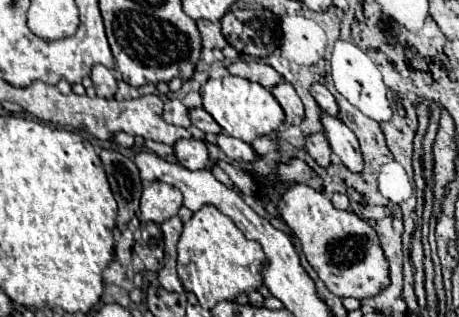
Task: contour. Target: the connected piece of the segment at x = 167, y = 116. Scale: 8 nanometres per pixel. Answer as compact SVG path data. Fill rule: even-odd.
M168 99L164 103L164 121L170 125L178 125L178 127L188 129L190 119L188 119L188 109L184 107L184 103L178 99Z

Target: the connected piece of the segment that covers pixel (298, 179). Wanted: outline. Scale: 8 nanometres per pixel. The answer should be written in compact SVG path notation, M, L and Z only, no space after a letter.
M292 159L290 163L280 165L278 175L282 181L294 181L294 183L310 183L314 189L322 189L320 177L300 159Z

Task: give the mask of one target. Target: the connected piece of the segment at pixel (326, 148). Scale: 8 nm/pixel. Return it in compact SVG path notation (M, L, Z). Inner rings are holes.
M314 133L306 139L306 151L310 153L310 157L320 165L320 167L328 167L330 165L330 143L326 139L324 133Z

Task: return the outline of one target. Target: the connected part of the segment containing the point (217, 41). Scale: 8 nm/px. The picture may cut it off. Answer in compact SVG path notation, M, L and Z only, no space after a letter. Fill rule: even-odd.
M202 19L202 21L198 21L198 29L202 35L202 45L206 49L224 49L228 45L222 31L220 31L220 25Z

